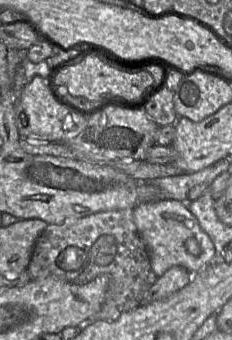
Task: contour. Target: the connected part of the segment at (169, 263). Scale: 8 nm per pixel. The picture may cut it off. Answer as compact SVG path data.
M173 199L141 202L134 207L133 218L147 247L151 268L157 277L175 265L195 274L216 261L214 243L202 230L185 202Z

